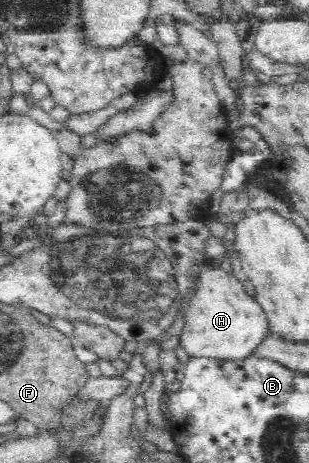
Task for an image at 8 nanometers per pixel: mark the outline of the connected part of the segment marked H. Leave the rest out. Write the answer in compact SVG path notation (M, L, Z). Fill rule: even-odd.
M214 269L201 274L200 286L196 296L189 302L186 312L186 322L181 336L179 336L180 348L191 358L206 358L217 362L240 362L250 358L259 350L259 346L268 340L269 327L266 314L254 297L248 296L245 292L245 285L242 284L239 275Z

